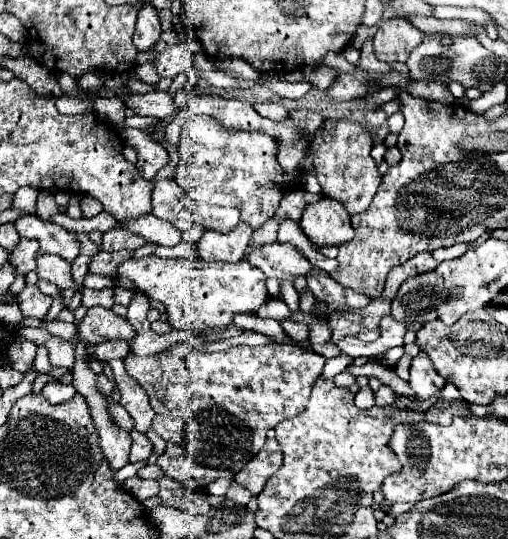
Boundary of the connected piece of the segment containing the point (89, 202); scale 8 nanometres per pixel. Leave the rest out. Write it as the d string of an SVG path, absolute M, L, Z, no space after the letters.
M85 195L81 199L81 211L83 211L83 217L95 217L95 215L99 215L103 211L103 205L95 197Z

